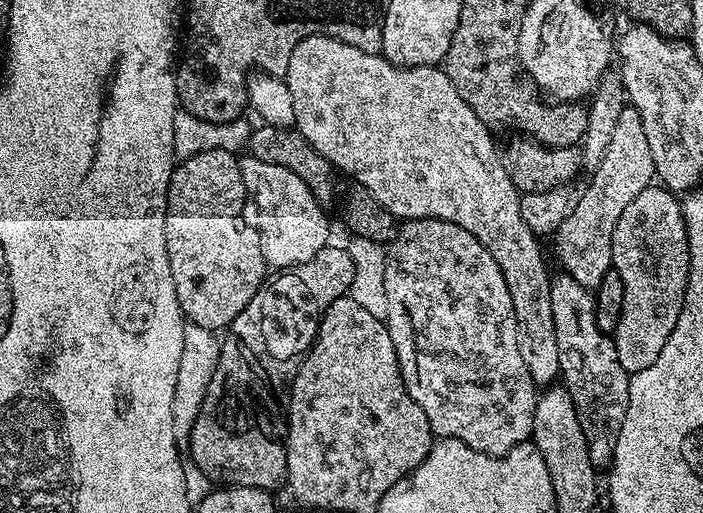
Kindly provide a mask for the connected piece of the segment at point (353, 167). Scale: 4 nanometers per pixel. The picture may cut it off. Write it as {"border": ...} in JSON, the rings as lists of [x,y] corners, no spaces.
{"border":[[[313,34],[294,46],[286,81],[294,100],[295,129],[318,154],[329,160],[333,169],[353,176],[351,179],[364,187],[391,216],[401,221],[435,216],[438,220],[454,222],[490,250],[506,278],[510,302],[514,302],[522,362],[526,362],[526,370],[530,370],[530,378],[536,385],[551,385],[555,381],[552,379],[560,376],[558,334],[554,334],[554,310],[550,310],[552,276],[540,249],[541,241],[522,218],[521,189],[514,186],[501,149],[492,141],[493,133],[466,106],[443,67],[401,68],[383,55],[358,50],[358,46],[337,40],[335,35]]]}

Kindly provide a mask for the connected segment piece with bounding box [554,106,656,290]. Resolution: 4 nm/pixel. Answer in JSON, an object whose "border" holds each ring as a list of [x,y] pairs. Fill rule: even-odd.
{"border":[[[627,106],[618,115],[618,122],[614,125],[614,134],[611,135],[610,144],[606,146],[604,156],[595,165],[596,173],[592,176],[592,185],[584,188],[580,193],[580,201],[570,213],[570,216],[562,222],[554,233],[556,240],[556,256],[560,259],[563,275],[574,278],[582,287],[594,290],[606,278],[606,274],[613,271],[612,243],[614,242],[614,226],[618,226],[618,218],[622,218],[622,210],[642,194],[653,183],[656,171],[654,170],[654,158],[650,158],[650,145],[646,142],[646,129],[642,126],[642,118],[638,110]]]}

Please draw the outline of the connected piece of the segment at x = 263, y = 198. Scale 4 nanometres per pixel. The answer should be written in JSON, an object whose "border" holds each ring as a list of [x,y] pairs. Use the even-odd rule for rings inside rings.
{"border":[[[251,154],[240,160],[240,173],[251,207],[252,204],[256,207],[254,227],[260,234],[264,263],[269,269],[283,270],[305,264],[318,250],[329,247],[325,205],[298,174],[284,166],[259,161]]]}

